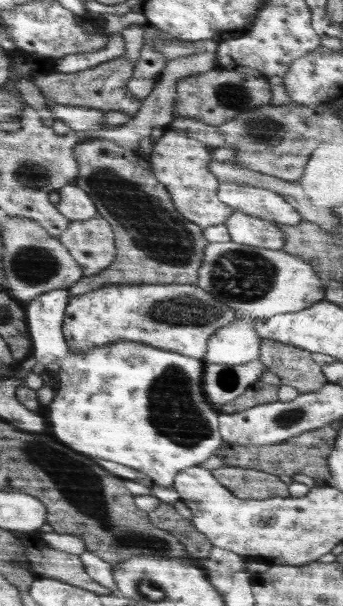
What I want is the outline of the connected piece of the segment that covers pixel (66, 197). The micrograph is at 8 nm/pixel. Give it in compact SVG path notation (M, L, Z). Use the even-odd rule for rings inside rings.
M75 183L61 187L55 194L54 206L70 222L84 221L99 216L94 200Z

